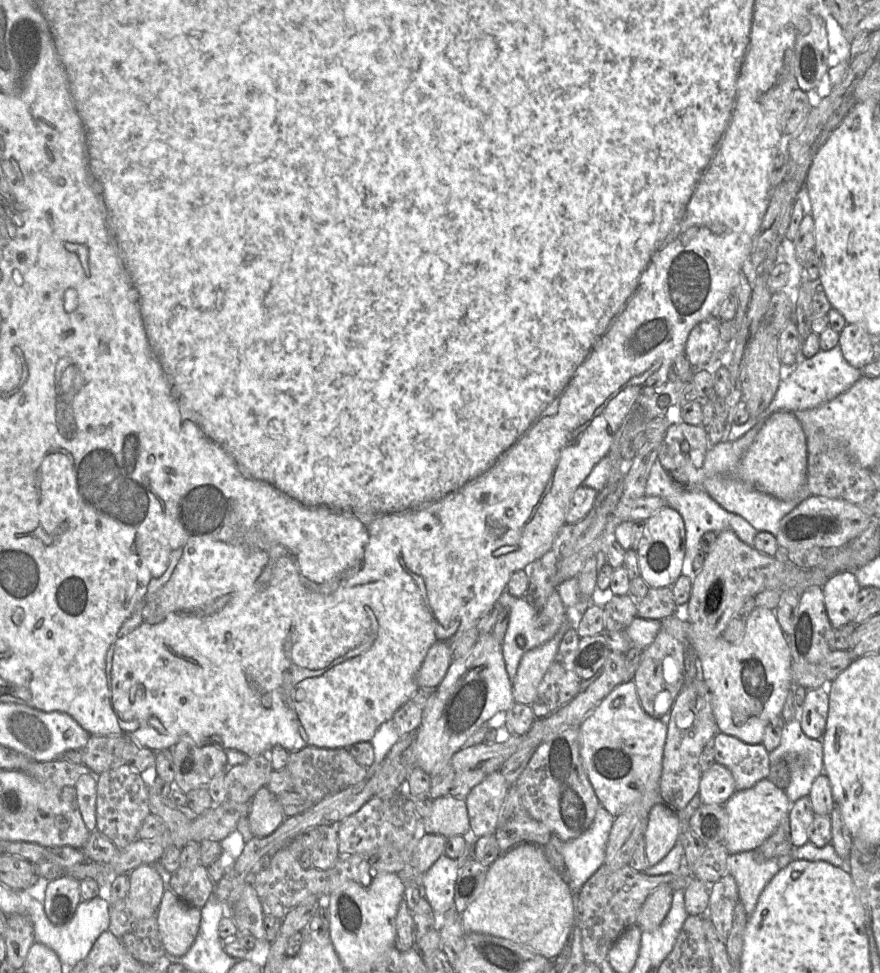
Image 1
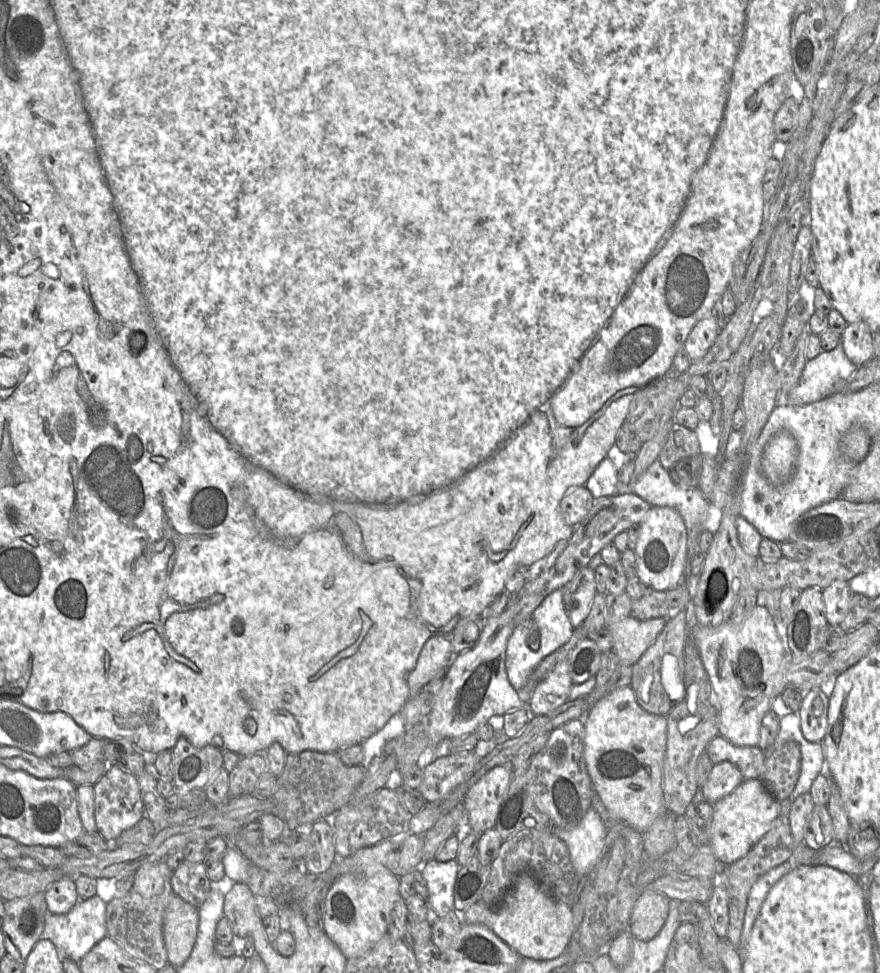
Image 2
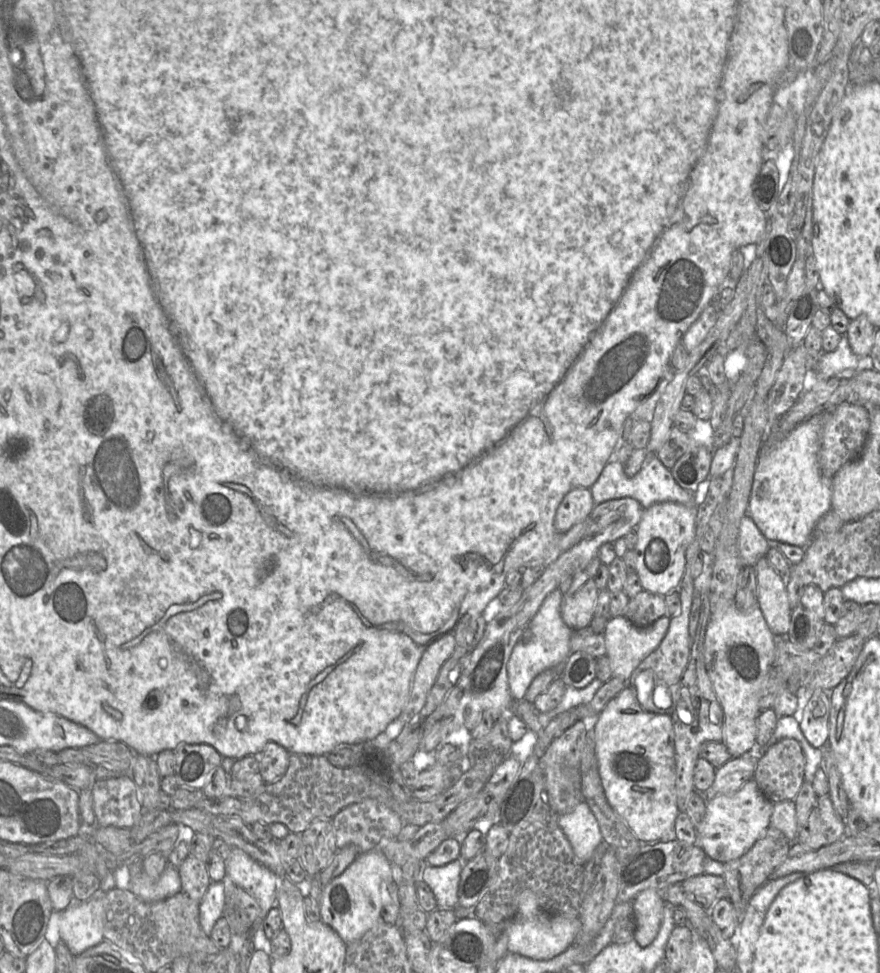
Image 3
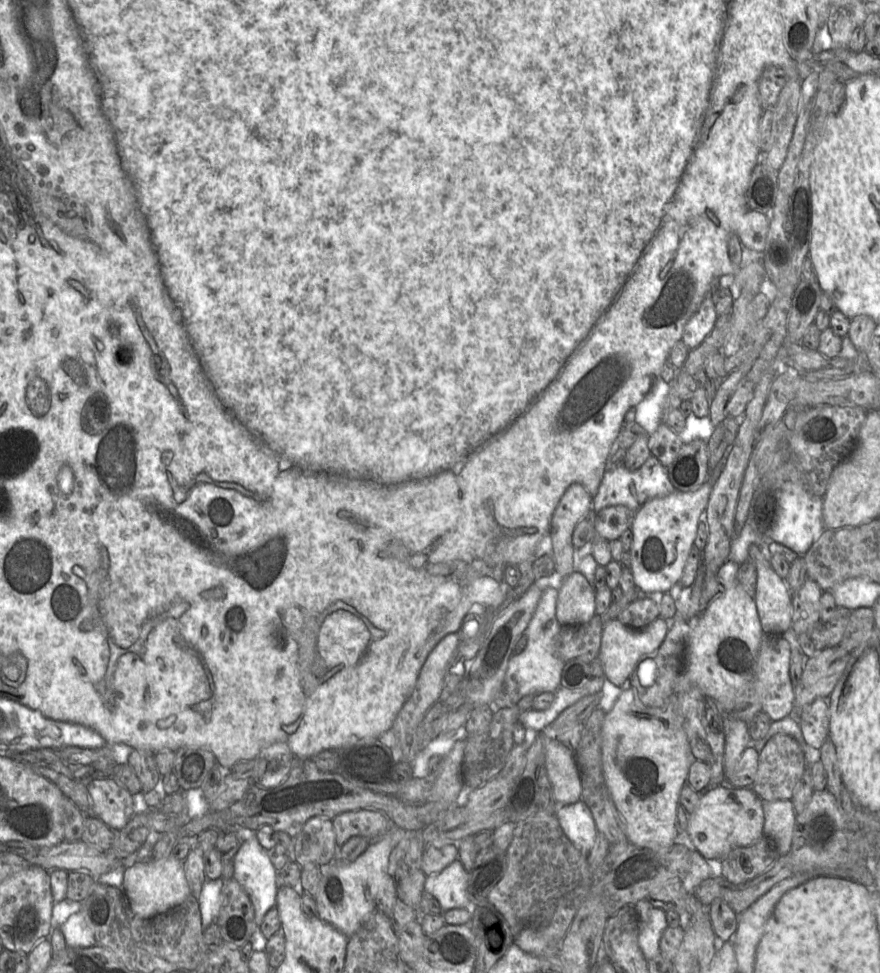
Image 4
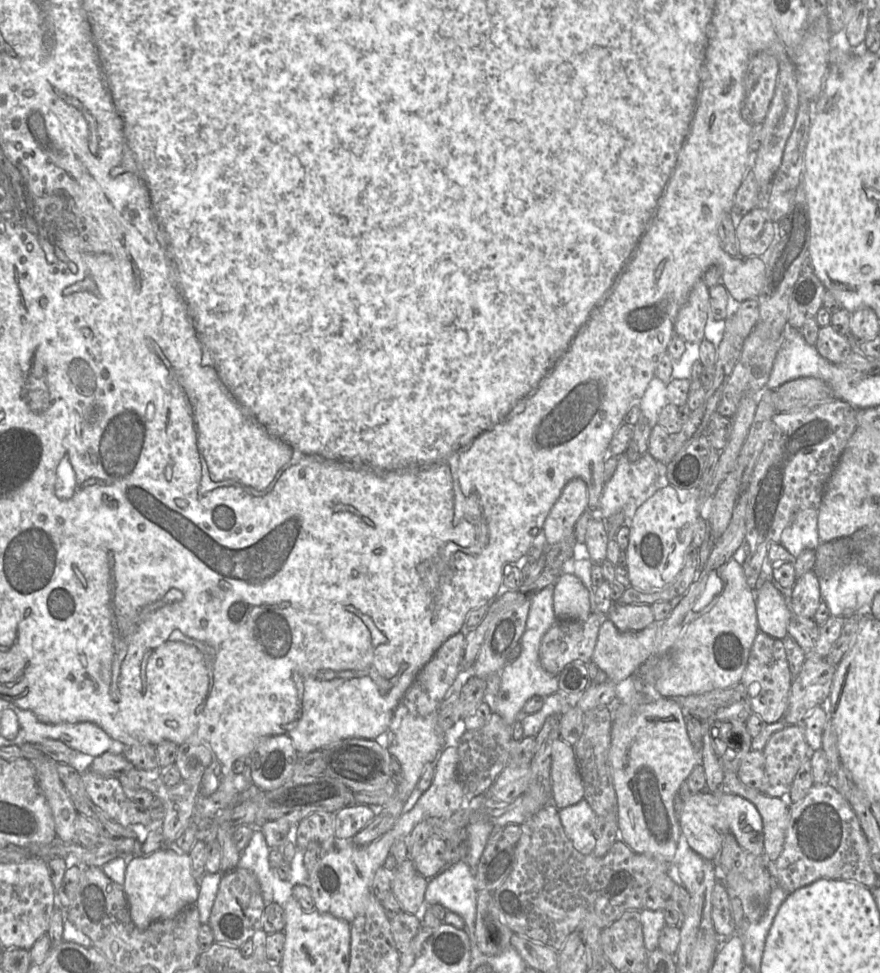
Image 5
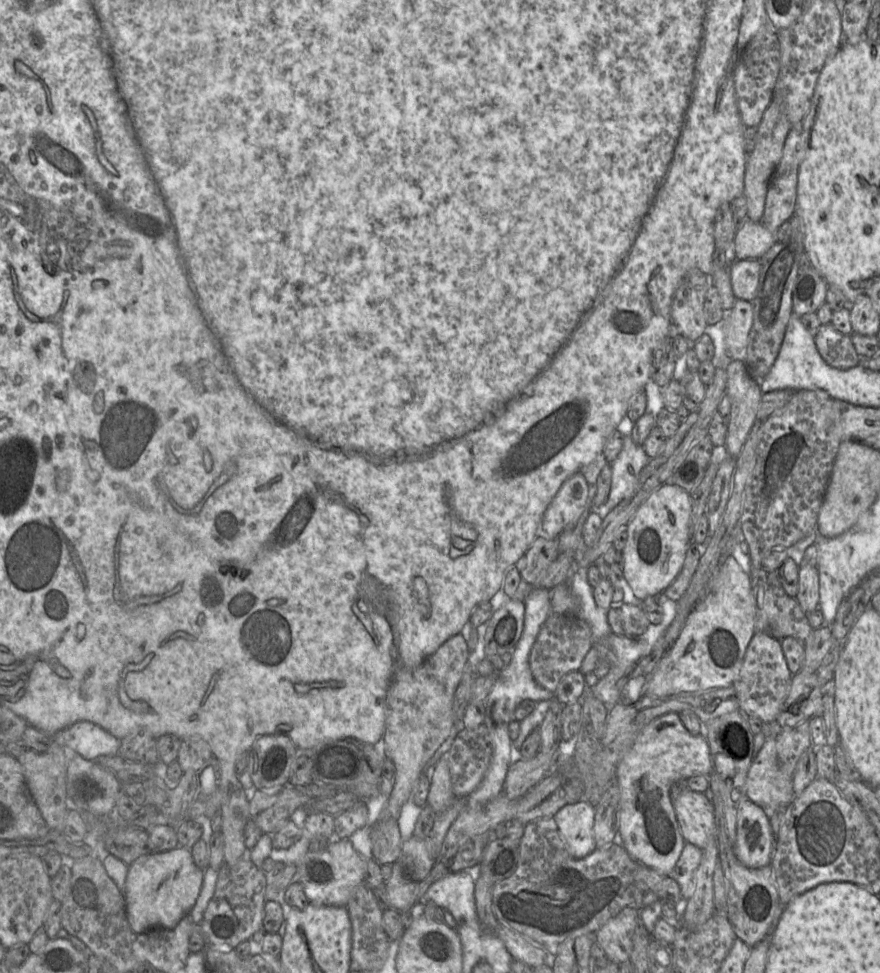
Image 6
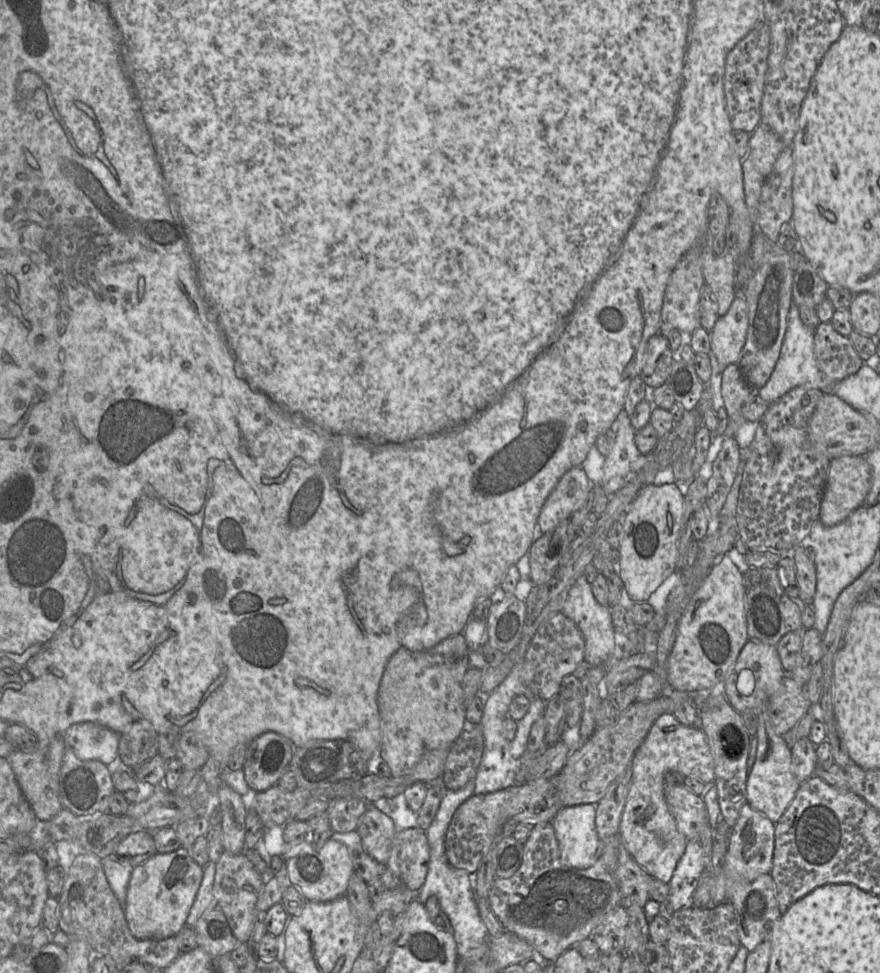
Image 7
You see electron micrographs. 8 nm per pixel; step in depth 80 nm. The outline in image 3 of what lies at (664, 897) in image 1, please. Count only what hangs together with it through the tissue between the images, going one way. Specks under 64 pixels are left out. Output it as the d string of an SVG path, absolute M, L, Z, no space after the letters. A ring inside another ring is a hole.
M646 889L632 901L634 938L642 947L649 945L660 929L665 904L662 893L654 889Z

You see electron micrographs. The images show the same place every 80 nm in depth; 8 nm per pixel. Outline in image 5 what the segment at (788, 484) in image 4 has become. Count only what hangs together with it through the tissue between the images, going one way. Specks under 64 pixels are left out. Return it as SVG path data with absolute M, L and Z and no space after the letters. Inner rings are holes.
M808 508L799 511L791 525L783 530L780 543L794 558L804 550L815 550L821 543L818 535L818 510Z

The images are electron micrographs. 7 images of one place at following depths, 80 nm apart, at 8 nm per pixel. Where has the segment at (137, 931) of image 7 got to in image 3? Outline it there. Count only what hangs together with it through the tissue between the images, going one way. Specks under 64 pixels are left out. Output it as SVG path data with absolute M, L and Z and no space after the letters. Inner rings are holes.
M168 864L158 879L151 879L143 871L132 876L129 890L146 902L156 902L181 892L178 868Z

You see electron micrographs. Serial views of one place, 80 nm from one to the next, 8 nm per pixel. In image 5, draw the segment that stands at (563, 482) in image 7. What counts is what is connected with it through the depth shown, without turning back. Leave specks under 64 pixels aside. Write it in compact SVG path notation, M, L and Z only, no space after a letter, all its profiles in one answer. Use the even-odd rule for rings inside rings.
M573 478L564 486L544 520L542 532L548 544L553 545L573 534L578 519L587 508L587 485L581 478Z

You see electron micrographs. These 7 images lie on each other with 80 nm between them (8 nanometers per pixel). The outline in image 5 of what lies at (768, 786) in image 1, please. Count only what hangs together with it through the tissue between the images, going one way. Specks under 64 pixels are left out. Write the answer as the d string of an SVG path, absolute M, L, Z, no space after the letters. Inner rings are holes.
M727 790L722 793L693 793L683 802L679 824L690 848L705 860L718 861L723 839L728 833L734 835L744 850L754 855L764 853L763 821L758 809L748 799Z

